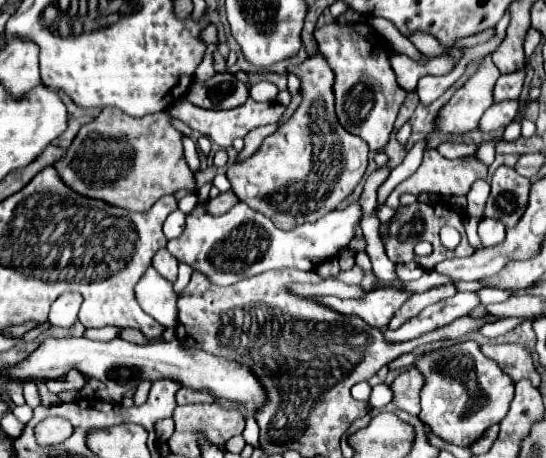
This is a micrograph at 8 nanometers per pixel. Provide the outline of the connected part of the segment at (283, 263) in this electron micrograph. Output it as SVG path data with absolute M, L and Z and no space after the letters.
M205 199L199 207L193 209L193 213L187 215L187 223L183 233L177 239L171 239L167 243L167 249L173 257L177 257L177 261L187 263L191 269L205 273L205 277L209 277L209 281L213 281L215 285L233 285L237 281L261 275L265 271L271 269L301 269L301 271L313 271L317 265L321 265L327 257L335 257L343 247L349 245L349 241L353 239L353 227L361 217L361 209L359 203L349 205L343 211L331 211L325 217L321 217L315 223L305 223L293 231L281 231L277 229L271 219L267 219L265 215L249 209L245 203L237 203L233 209L229 209L225 215L211 215L207 213L207 203L209 199Z

